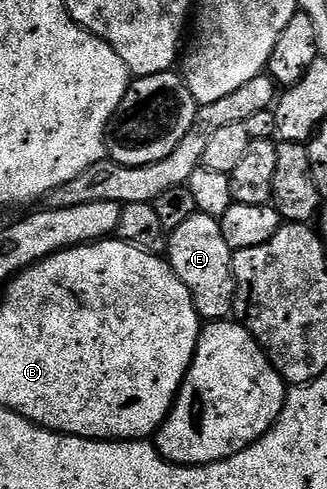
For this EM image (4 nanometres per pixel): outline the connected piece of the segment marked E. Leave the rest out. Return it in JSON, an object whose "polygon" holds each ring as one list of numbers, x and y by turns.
{"polygon":[[196,213,169,233,165,255,177,277,189,289,200,316,207,321,223,321,235,307,235,274,231,268,233,252,229,245,225,245,218,218,214,214,203,214]]}

